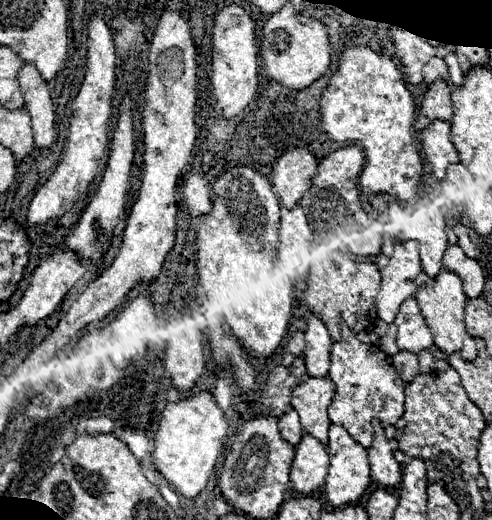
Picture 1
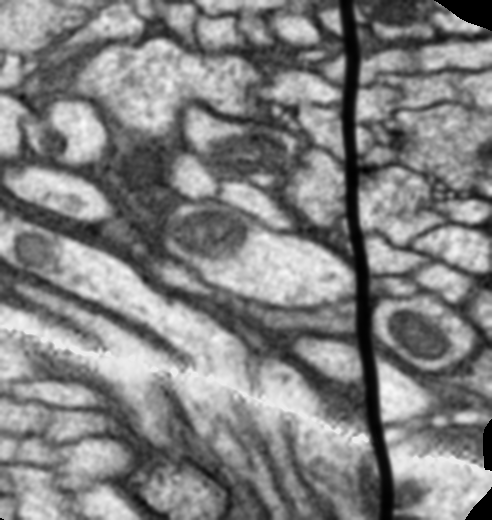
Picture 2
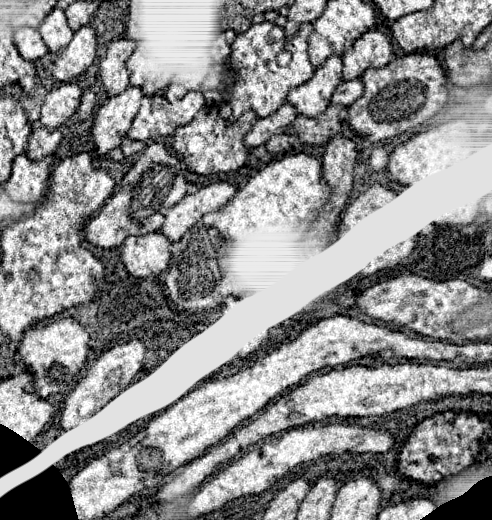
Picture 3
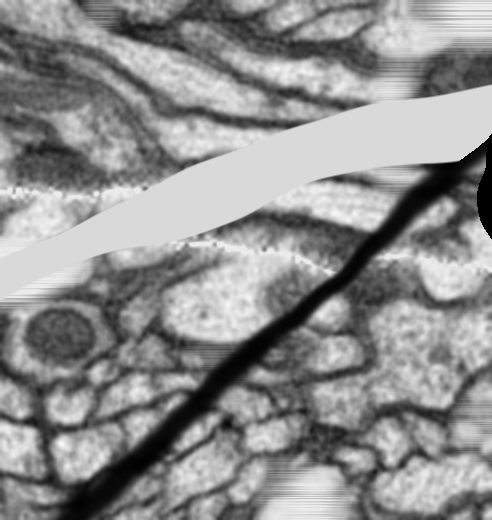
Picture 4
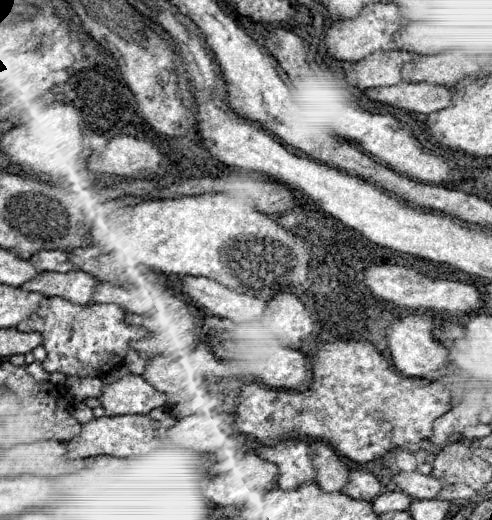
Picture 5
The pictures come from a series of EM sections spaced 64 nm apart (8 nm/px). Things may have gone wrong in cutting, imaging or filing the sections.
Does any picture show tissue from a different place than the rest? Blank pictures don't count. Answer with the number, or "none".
none

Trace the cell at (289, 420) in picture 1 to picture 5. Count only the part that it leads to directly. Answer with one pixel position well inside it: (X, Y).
(54, 261)

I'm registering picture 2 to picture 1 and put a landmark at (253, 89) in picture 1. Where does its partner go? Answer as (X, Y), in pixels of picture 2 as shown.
(87, 182)

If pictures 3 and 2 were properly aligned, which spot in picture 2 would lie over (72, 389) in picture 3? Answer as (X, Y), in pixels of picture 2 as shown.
(46, 169)

